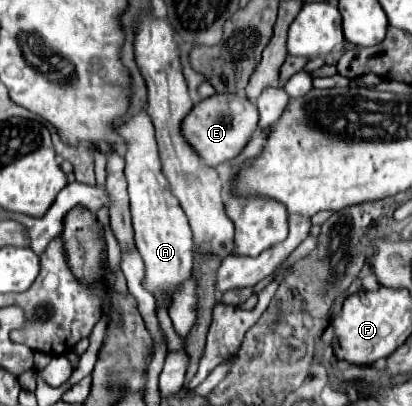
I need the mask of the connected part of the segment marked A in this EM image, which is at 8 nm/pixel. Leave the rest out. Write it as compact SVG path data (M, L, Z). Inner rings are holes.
M141 111L117 129L125 141L125 177L129 183L135 245L145 261L145 289L149 289L155 297L165 293L173 295L179 283L185 281L193 269L193 241L187 217L183 215L177 199L171 195L169 181L163 175L151 117Z

